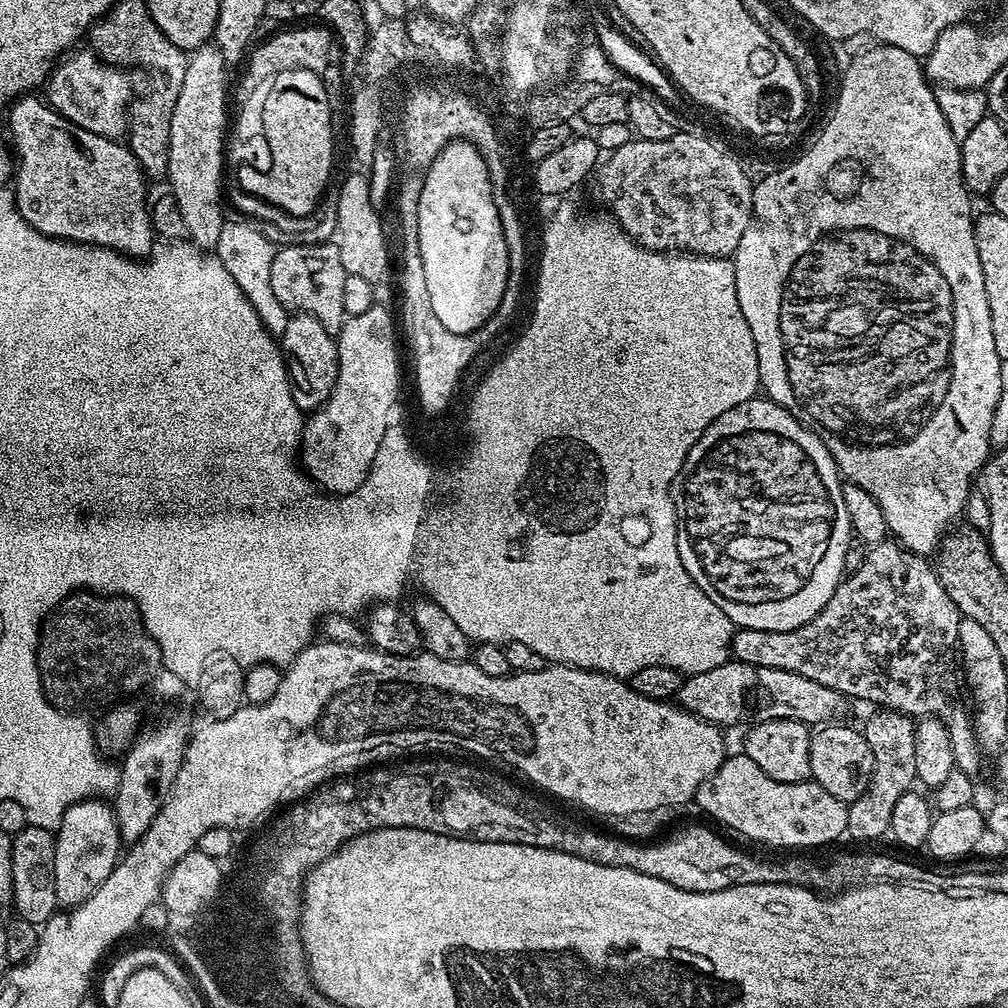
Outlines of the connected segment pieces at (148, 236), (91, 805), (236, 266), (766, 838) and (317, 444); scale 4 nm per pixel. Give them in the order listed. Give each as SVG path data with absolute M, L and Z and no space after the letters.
M36 94L21 96L7 109L8 112L8 132L10 137L10 147L14 153L14 191L16 193L16 208L26 218L26 222L34 230L38 230L44 236L52 236L55 240L70 240L73 244L97 244L103 248L112 248L129 258L144 258L153 251L154 233L152 230L152 213L150 211L150 195L148 188L144 185L146 173L140 167L138 158L134 158L131 148L127 143L120 140L111 140L102 134L94 134L90 130L82 130L78 125L72 124L64 116L60 116L43 99L40 100Z
M100 798L80 800L71 804L62 818L59 828L54 832L56 849L54 850L54 890L57 905L65 909L76 907L114 870L116 861L122 855L122 841L119 826L113 812L113 805Z
M225 219L221 228L221 234L214 249L214 255L220 259L222 266L226 266L226 271L234 282L238 282L238 290L246 294L250 306L258 310L258 318L262 318L262 326L275 337L280 337L286 330L286 322L289 318L288 309L278 302L274 295L274 290L270 286L270 265L274 262L274 254L277 245L272 244L272 240L264 232L259 232L252 224L243 224L240 220Z
M743 754L729 755L716 773L698 786L694 797L708 816L741 832L748 840L773 844L776 848L816 848L843 837L848 830L848 804L826 794L812 780L787 784L774 782L754 761Z
M373 306L366 314L349 316L340 327L335 337L338 350L338 378L334 382L334 390L324 405L307 417L303 433L300 437L299 459L303 471L312 477L313 481L323 491L329 494L345 496L362 482L366 482L366 474L374 462L374 454L378 454L378 446L382 446L382 434L390 426L388 420L392 416L392 407L400 396L400 348L396 345L398 324L392 321L389 309L384 306Z

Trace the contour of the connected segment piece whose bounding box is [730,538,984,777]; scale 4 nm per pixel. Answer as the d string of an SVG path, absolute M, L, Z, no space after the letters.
M895 539L867 549L864 561L849 571L834 590L830 602L810 622L794 630L739 629L732 637L731 655L735 659L759 668L790 670L810 678L822 686L830 686L845 698L869 700L884 710L902 712L913 718L932 717L943 722L952 742L955 767L968 776L978 775L984 754L974 728L966 694L964 679L956 661L961 614L942 589L935 569L925 558L904 548Z

